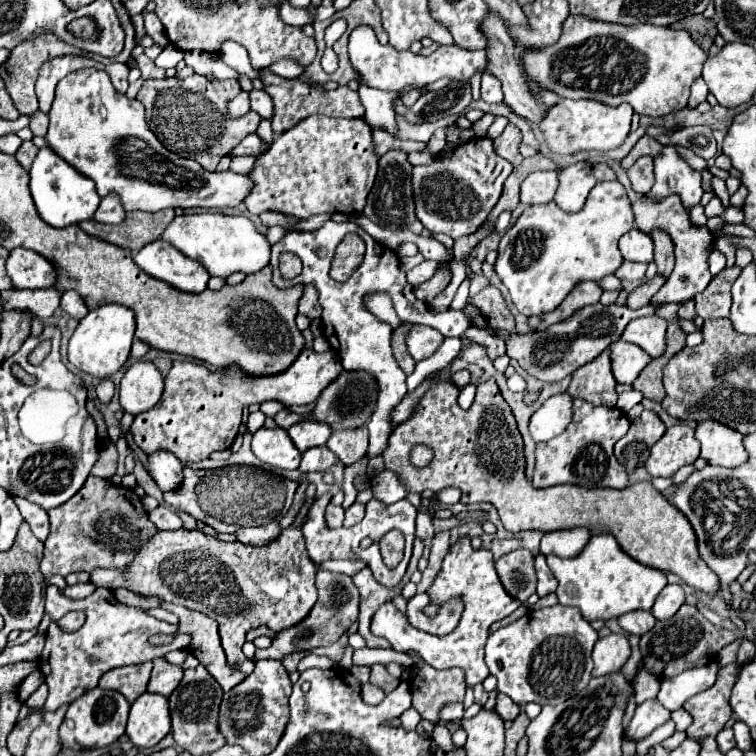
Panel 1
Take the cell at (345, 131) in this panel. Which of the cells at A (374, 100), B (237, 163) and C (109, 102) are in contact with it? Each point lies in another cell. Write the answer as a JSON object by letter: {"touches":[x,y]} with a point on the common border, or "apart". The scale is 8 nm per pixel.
{"A":{"touches":[367,124]},"B":{"touches":[253,165]},"C":{"touches":[251,189]}}

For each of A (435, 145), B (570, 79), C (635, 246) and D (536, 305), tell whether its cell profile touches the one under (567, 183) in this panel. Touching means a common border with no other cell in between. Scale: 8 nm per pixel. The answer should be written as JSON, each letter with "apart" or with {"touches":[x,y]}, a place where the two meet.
{"A":"apart","B":"apart","C":"apart","D":{"touches":[585,199]}}

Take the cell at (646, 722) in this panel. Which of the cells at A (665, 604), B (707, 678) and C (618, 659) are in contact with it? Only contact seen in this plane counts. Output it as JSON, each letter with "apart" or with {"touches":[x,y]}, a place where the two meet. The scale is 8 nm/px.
{"A":"apart","B":{"touches":[663,704]},"C":"apart"}

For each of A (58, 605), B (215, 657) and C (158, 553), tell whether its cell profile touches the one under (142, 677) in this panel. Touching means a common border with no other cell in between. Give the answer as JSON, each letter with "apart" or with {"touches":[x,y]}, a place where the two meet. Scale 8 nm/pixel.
{"A":{"touches":[122,666]},"B":"apart","C":"apart"}

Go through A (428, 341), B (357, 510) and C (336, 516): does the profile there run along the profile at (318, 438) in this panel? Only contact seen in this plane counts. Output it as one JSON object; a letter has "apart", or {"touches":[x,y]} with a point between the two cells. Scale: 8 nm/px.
{"A":"apart","B":"apart","C":"apart"}

